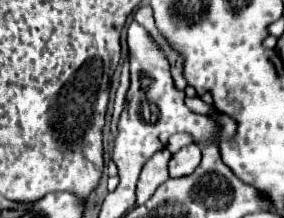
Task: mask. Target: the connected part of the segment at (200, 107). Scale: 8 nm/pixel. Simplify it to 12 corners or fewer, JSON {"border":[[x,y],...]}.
{"border":[[185,97],[184,102],[193,112],[207,115],[213,109],[197,98]]}

